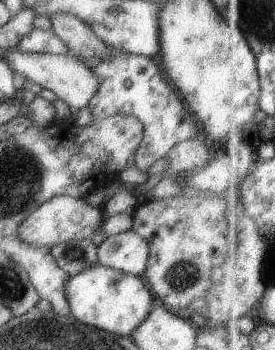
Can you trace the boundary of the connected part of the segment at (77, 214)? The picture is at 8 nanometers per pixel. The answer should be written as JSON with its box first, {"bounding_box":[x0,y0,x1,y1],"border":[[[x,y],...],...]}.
{"bounding_box":[17,195,105,248],"border":[[[69,195],[54,196],[31,212],[17,228],[17,234],[22,242],[29,242],[31,246],[47,246],[51,248],[67,241],[80,241],[91,239],[103,224],[105,214],[100,207],[94,207],[87,203],[86,198],[73,198]]]}

